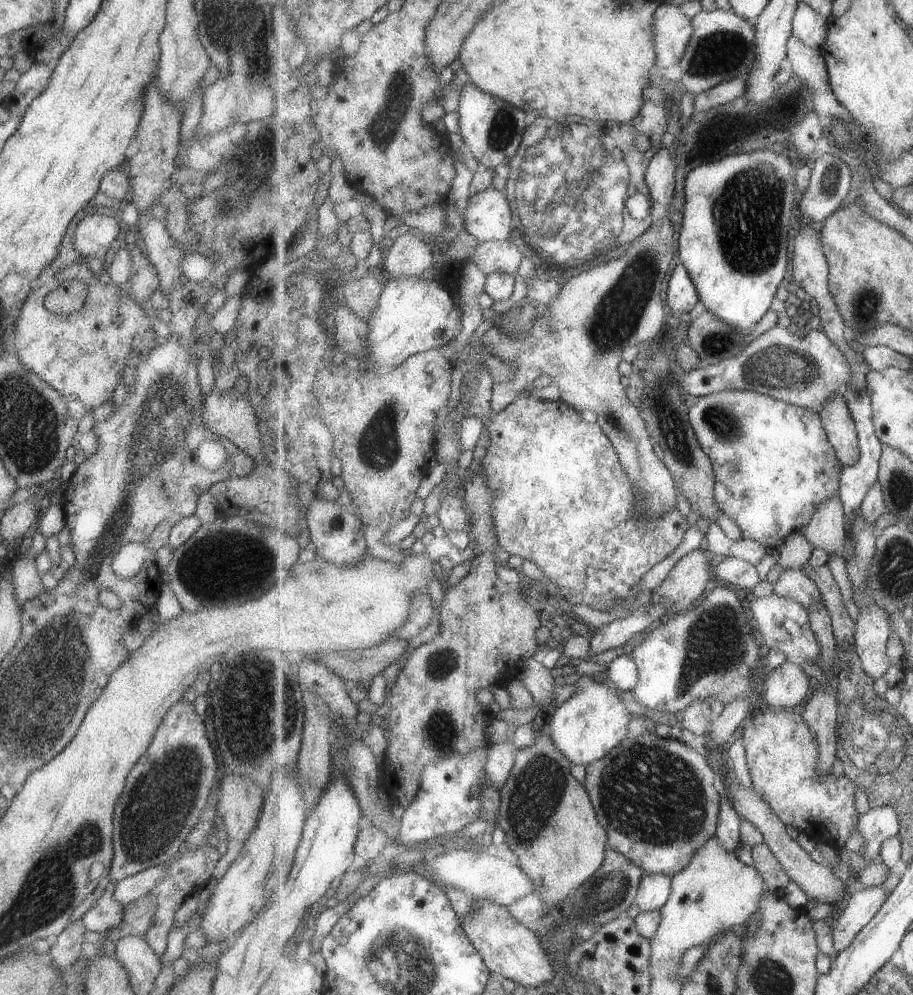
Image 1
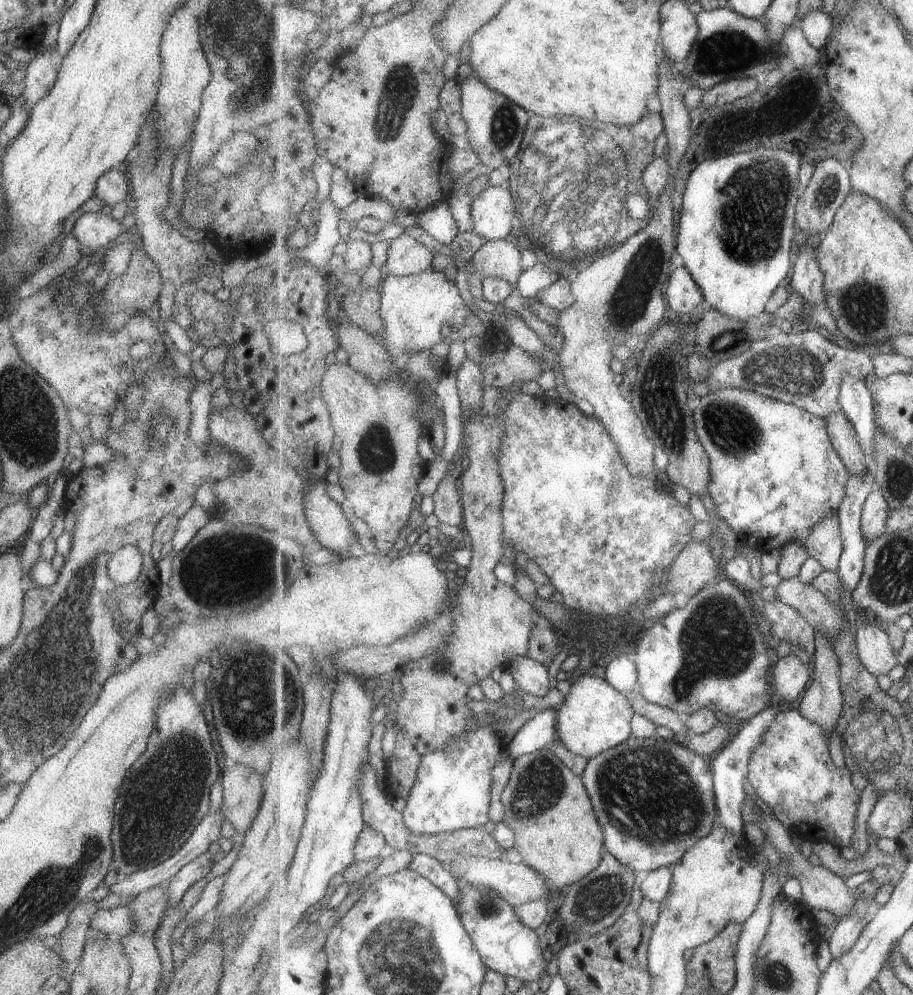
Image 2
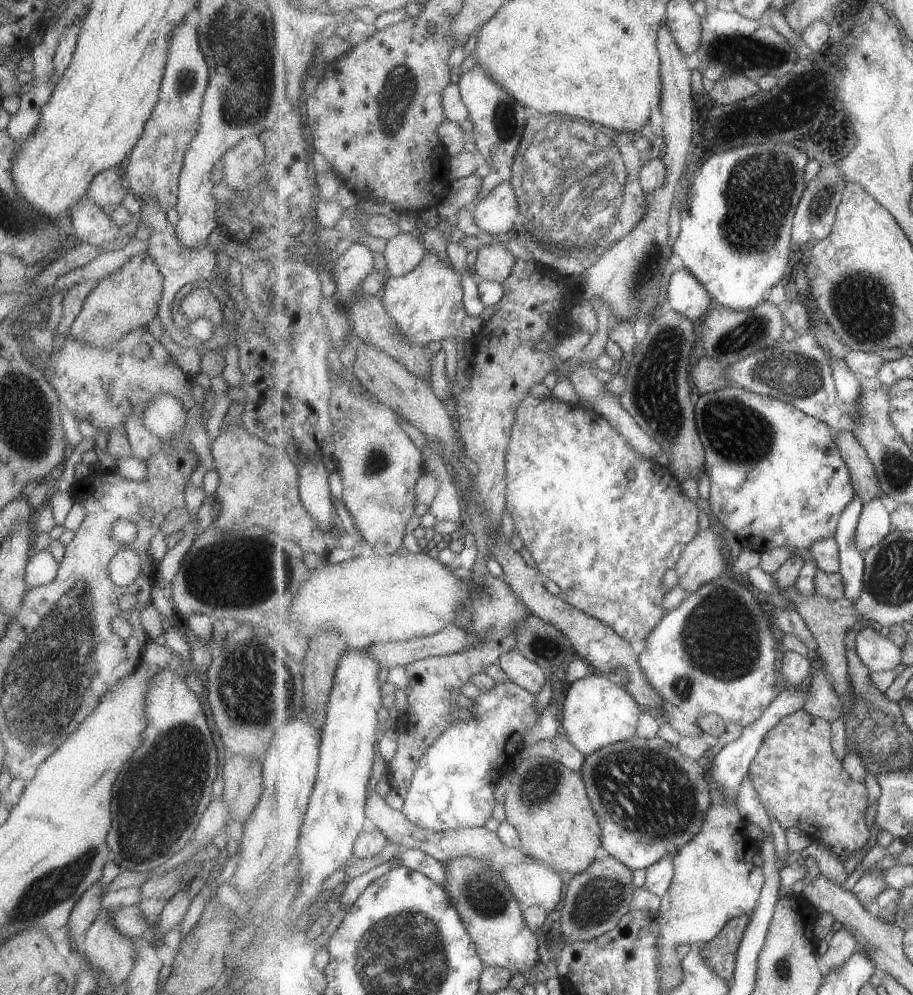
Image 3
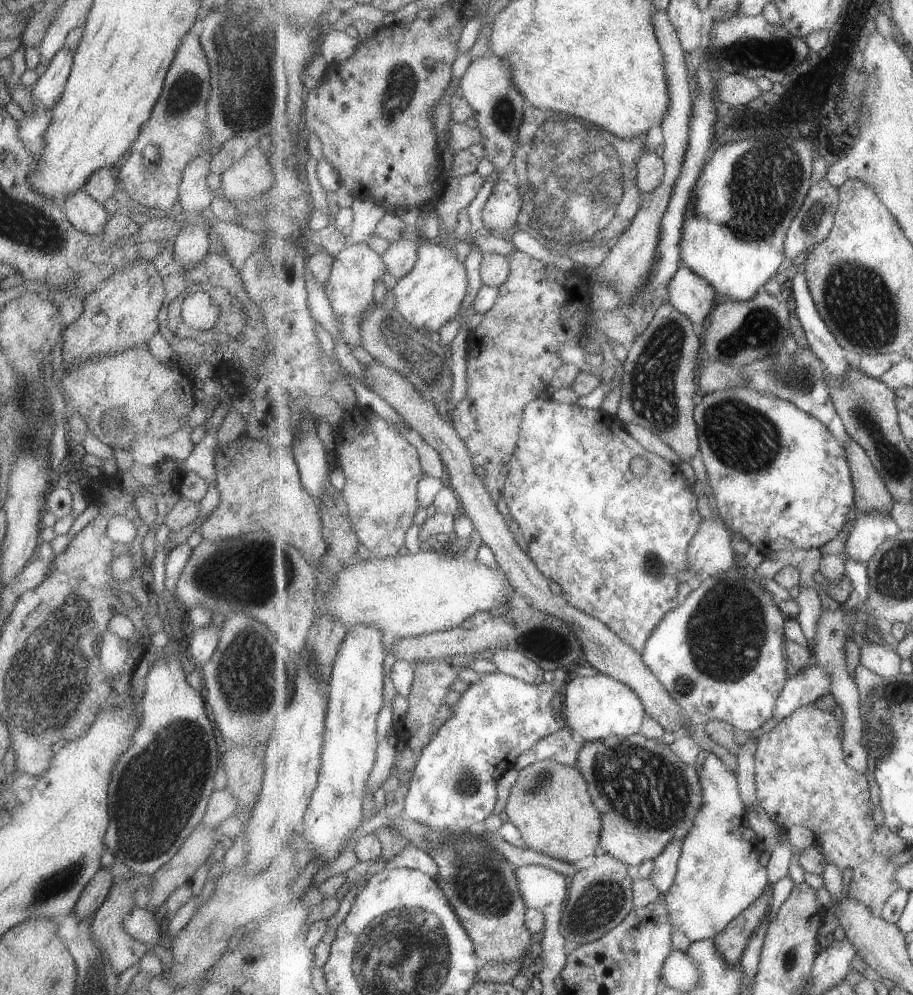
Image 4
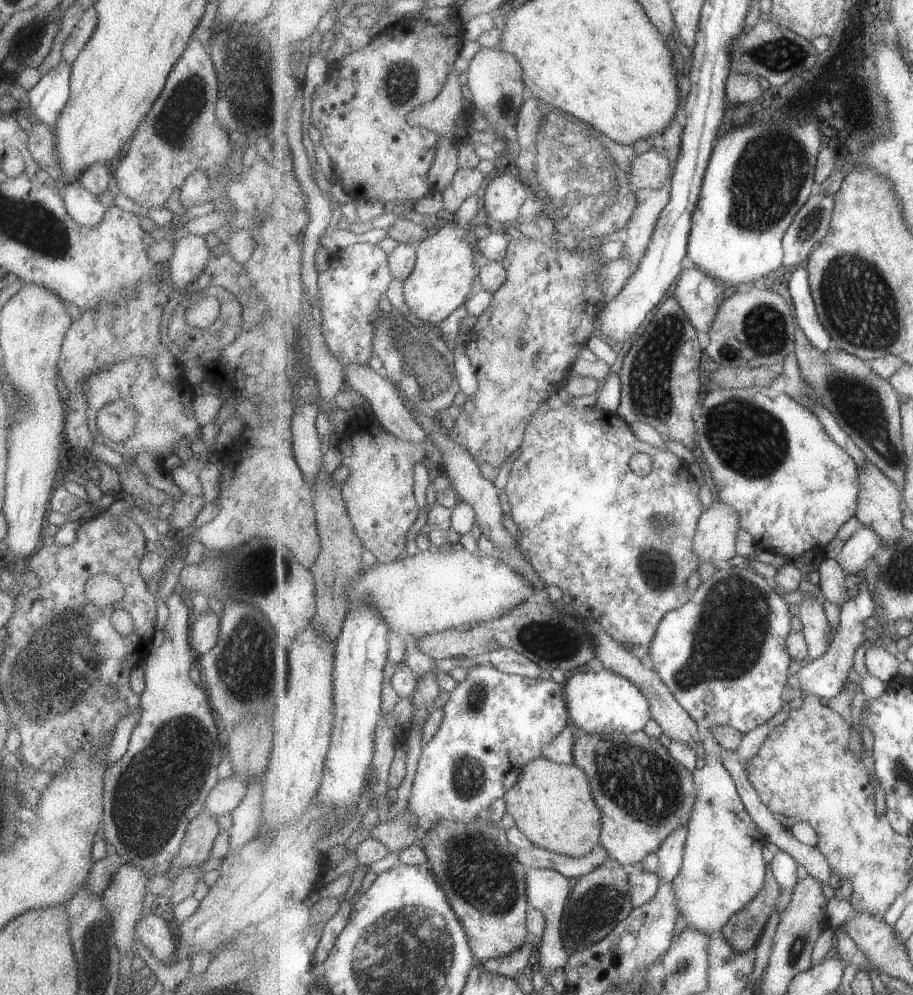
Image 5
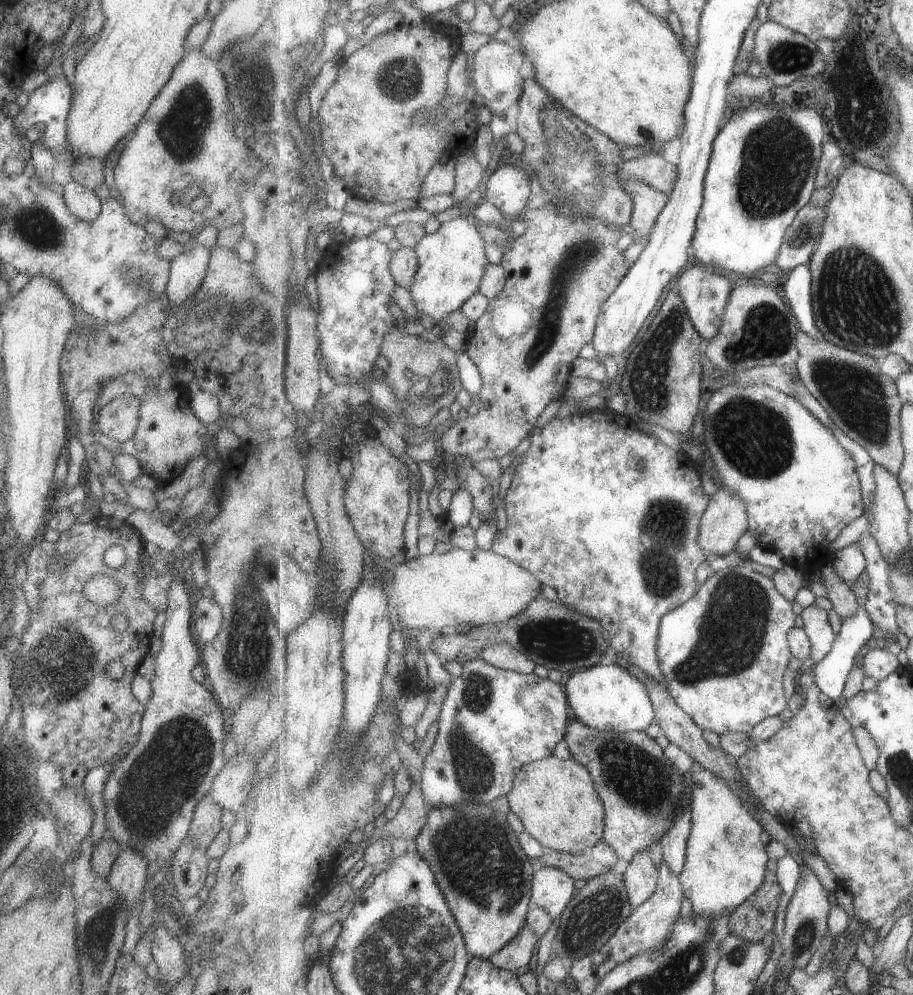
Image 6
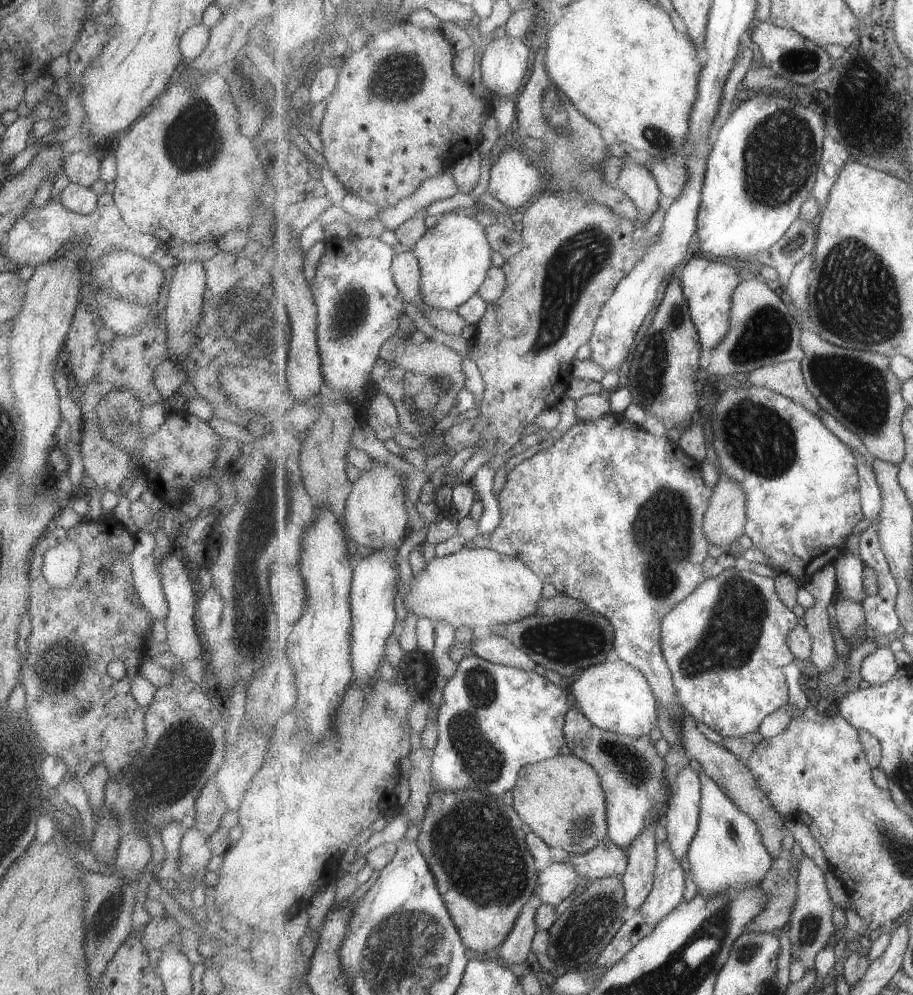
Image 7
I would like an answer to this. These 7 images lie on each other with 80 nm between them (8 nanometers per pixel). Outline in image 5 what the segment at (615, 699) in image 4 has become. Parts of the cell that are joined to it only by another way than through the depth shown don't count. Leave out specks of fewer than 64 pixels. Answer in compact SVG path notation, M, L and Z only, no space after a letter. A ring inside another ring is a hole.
M603 668L599 672L578 670L568 675L564 685L570 720L583 732L608 735L619 731L630 735L643 731L653 718L649 697L639 685L611 669Z

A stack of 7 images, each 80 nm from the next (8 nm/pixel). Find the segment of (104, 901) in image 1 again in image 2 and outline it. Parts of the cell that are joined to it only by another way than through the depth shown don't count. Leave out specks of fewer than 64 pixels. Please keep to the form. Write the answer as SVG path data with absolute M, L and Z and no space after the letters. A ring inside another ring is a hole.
M127 905L115 906L115 908L96 909L91 916L89 928L97 930L101 934L119 938L133 933L133 920Z

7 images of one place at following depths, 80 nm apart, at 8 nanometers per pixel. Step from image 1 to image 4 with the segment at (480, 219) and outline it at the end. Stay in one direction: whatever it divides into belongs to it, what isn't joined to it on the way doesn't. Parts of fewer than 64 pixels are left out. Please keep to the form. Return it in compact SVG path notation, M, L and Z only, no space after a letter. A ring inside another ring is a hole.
M498 181L482 211L483 224L487 233L508 234L517 228L517 216L523 206L519 188L507 181Z

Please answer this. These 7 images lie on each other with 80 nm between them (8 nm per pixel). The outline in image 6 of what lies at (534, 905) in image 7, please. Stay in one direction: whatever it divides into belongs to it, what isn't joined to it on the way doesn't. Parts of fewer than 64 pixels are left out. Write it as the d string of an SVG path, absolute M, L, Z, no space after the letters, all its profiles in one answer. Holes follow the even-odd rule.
M526 926L515 938L506 944L498 953L495 953L490 961L499 968L513 971L514 973L526 967L531 962L531 956L535 954L535 946L539 937Z

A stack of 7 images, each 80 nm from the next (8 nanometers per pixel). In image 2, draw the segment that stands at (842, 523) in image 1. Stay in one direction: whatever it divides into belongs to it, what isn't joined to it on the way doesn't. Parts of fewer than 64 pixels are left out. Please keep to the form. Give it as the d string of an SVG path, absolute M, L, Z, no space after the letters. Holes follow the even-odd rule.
M840 512L827 516L826 520L817 524L805 544L811 557L819 560L825 570L837 571L845 548Z

